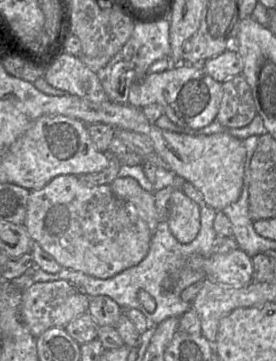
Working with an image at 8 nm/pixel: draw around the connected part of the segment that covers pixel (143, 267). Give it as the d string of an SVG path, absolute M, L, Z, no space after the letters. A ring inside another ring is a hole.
M206 204L200 205L200 230L196 238L188 244L180 243L171 233L167 222L159 222L150 240L150 246L146 256L135 266L107 279L98 279L90 275L62 268L55 274L46 273L38 267L31 271L31 281L49 282L66 280L79 288L89 297L108 296L122 309L137 309L147 319L150 325L158 325L170 317L180 318L191 309L191 303L181 299L181 292L195 282L204 279L206 274L202 270L192 270L187 267L186 259L191 254L197 253L203 256L212 254L213 240L217 236L213 227L213 221L217 211ZM145 290L156 302L154 312L148 312L138 300L138 291Z

